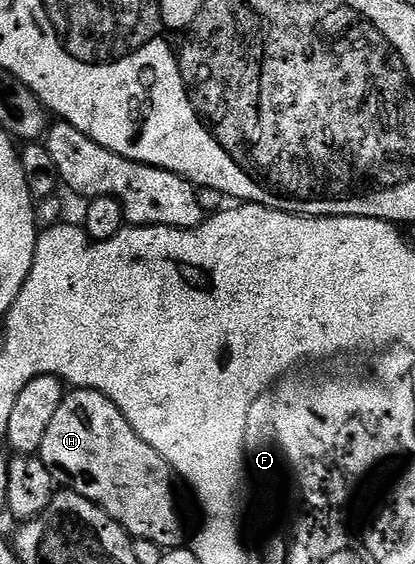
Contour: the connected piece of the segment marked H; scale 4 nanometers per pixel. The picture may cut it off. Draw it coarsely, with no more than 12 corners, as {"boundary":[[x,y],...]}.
{"boundary":[[100,390],[38,457],[132,538],[176,548],[174,471]]}

